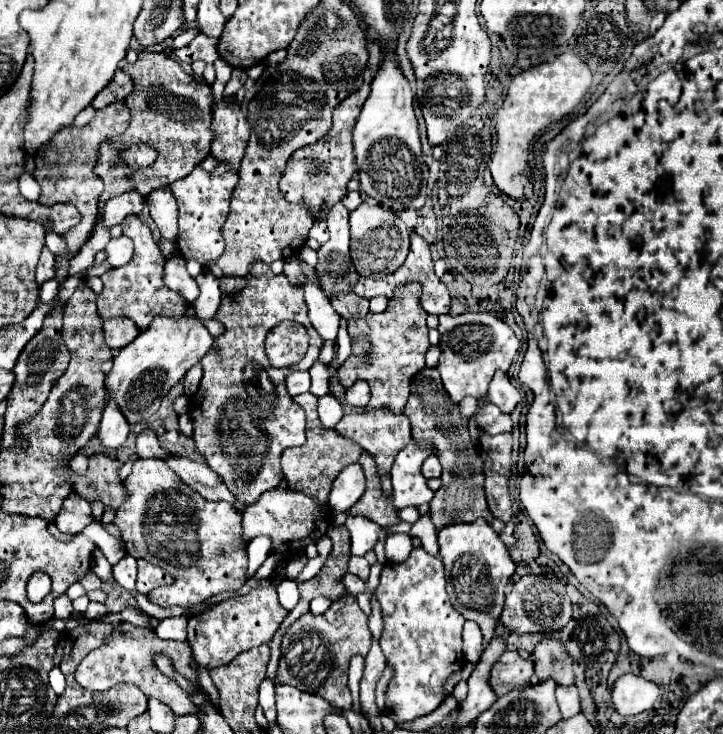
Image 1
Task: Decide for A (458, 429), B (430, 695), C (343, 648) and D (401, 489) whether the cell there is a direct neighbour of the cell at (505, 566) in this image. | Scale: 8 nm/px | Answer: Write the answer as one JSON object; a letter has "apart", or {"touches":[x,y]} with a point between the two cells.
{"A":{"touches":[465,522]},"B":{"touches":[447,592]},"C":"apart","D":"apart"}

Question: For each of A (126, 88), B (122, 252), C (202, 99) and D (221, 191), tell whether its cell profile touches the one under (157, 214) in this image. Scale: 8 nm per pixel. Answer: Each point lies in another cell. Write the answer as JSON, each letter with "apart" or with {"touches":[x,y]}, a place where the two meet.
{"A":"apart","B":"apart","C":{"touches":[156,189]},"D":{"touches":[178,211]}}

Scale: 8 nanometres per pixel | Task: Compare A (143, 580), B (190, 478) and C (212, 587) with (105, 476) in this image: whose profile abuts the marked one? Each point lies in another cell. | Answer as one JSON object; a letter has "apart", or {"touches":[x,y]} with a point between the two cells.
{"A":"apart","B":"apart","C":{"touches":[125,496]}}

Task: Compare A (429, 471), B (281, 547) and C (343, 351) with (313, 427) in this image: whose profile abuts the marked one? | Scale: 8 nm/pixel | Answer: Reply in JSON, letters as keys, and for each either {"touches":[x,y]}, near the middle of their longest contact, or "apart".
{"A":"apart","B":{"touches":[306,495]},"C":"apart"}

